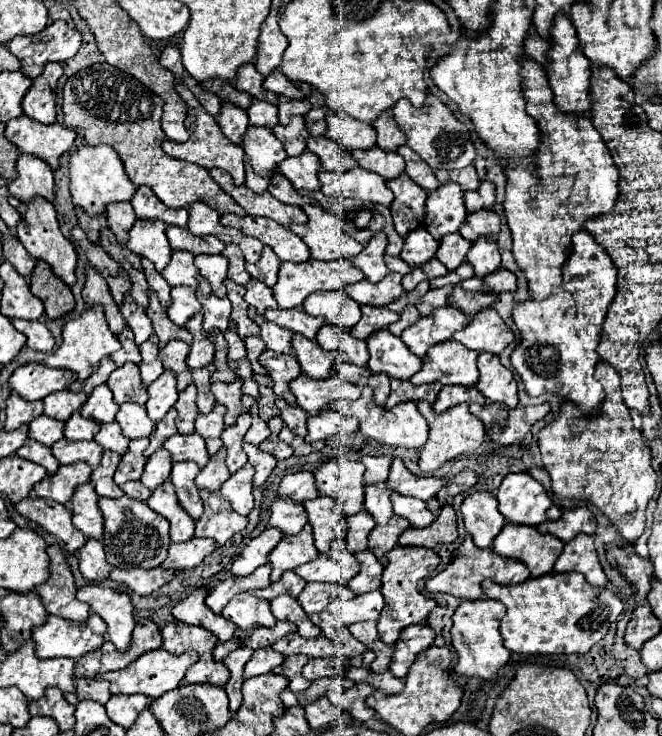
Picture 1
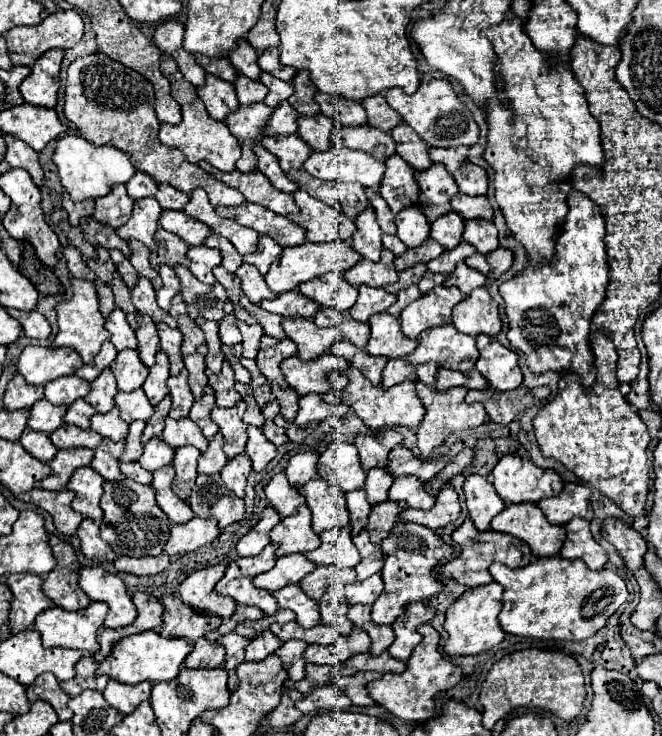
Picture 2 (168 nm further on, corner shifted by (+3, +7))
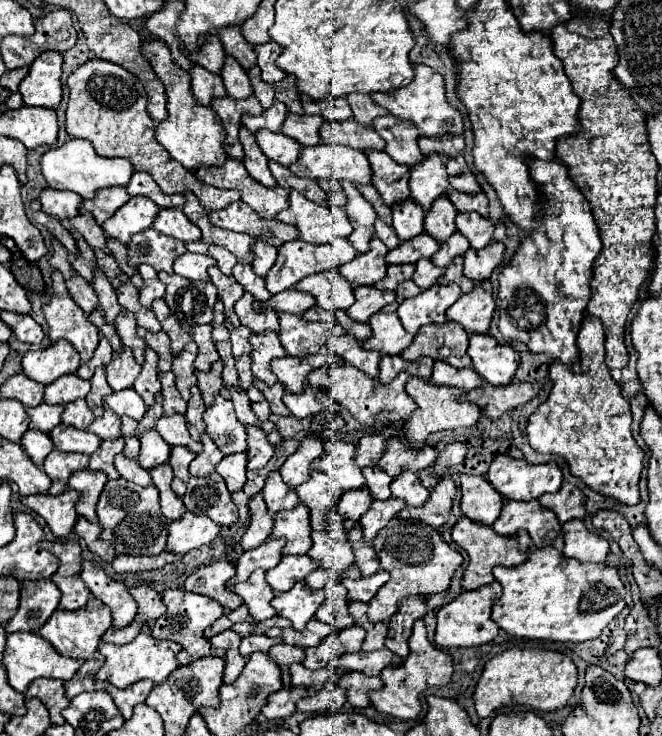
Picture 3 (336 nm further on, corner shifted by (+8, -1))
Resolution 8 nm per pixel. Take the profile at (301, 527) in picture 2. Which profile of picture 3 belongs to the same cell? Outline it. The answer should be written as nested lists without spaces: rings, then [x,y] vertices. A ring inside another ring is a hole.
[[[299,504],[293,510],[281,510],[275,514],[275,526],[271,538],[285,538],[287,544],[283,554],[303,556],[311,550],[311,524],[309,524],[309,510]]]

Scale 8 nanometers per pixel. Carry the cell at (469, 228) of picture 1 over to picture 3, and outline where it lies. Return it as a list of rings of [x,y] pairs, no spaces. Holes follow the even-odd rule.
[[[449,188],[447,198],[455,204],[457,212],[477,212],[479,216],[487,216],[487,198],[483,192],[479,192],[477,196],[465,196],[463,192],[457,192],[455,188]]]

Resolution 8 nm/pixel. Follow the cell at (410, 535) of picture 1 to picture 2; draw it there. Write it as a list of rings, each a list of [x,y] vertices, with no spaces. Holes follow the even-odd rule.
[[[446,484],[436,496],[436,504],[430,510],[416,510],[416,508],[406,508],[398,520],[400,522],[416,522],[422,526],[428,526],[432,530],[444,528],[446,524],[454,522],[460,516],[460,502],[456,490]]]

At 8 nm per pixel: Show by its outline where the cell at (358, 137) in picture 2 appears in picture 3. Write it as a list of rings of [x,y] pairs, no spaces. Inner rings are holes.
[[[325,120],[321,126],[321,138],[323,142],[335,142],[363,152],[385,148],[385,140],[381,140],[381,136],[377,136],[375,130],[361,128],[361,124],[357,124],[355,120],[345,120],[345,122]]]

